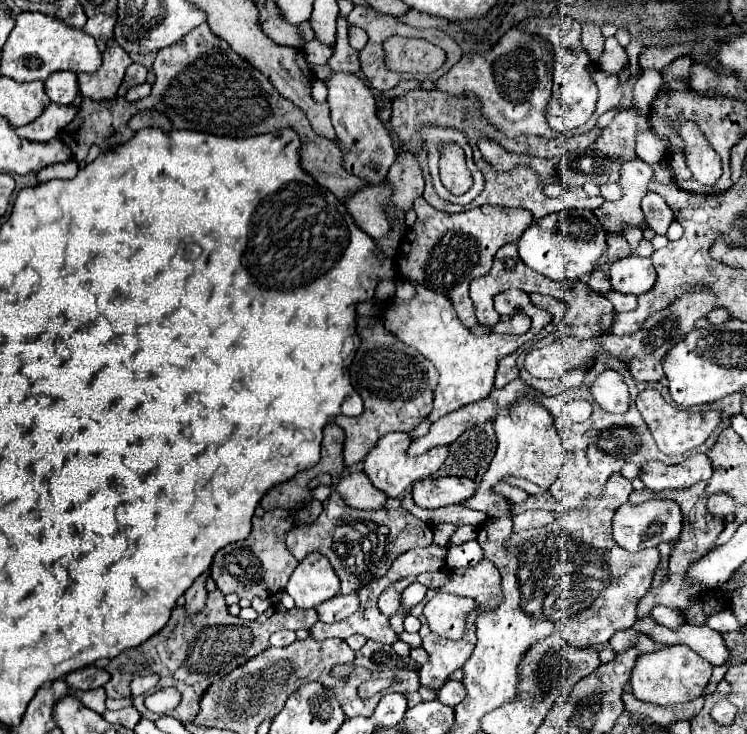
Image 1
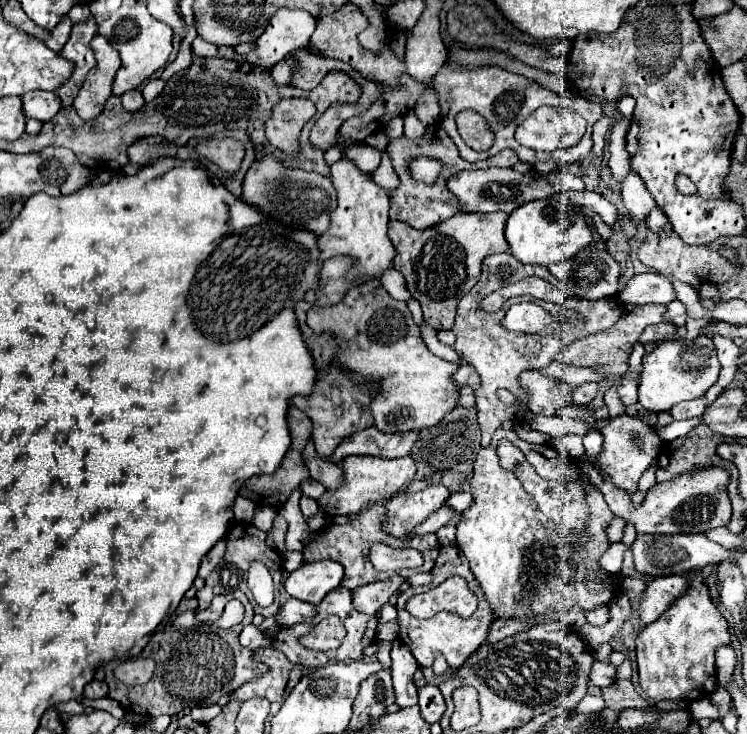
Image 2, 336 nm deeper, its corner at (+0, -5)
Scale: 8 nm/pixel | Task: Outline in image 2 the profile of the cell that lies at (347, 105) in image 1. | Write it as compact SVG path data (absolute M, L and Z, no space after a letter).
M341 159L331 165L331 183L337 191L337 209L331 213L329 229L319 237L319 259L327 261L335 255L347 255L353 259L353 267L345 273L349 283L369 283L381 279L381 275L393 267L393 257L397 253L395 245L387 237L389 223L389 195L379 187L371 175L359 171L351 161Z

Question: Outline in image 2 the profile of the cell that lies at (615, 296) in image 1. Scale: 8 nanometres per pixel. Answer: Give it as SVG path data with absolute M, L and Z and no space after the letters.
M587 247L567 261L547 267L561 283L583 299L603 299L619 293L621 267L609 251Z

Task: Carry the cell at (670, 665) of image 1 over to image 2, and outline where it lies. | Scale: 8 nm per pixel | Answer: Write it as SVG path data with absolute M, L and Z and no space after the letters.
M699 571L687 573L689 587L671 607L637 637L637 665L641 689L655 703L661 699L697 701L717 687L715 649L731 643L727 619L713 605L705 577Z

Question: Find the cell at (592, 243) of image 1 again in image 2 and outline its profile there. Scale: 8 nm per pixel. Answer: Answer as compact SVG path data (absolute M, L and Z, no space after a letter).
M537 199L523 203L509 213L505 223L505 239L511 247L511 253L519 261L531 265L551 265L571 259L575 253L583 251L589 243L593 243L593 233L587 227L579 207L561 199Z

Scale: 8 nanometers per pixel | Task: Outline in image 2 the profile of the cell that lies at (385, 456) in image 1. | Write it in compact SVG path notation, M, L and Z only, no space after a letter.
M351 455L341 461L343 469L343 483L337 489L327 489L319 499L317 505L329 515L355 515L363 511L369 503L383 503L397 495L405 485L409 485L415 477L415 461L411 457L401 459L379 459L379 457L361 457Z

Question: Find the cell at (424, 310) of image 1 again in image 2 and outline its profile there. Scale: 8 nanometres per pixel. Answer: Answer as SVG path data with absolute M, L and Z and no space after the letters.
M381 283L351 287L335 307L309 309L307 325L315 333L331 333L339 341L339 351L333 355L339 367L347 367L377 383L369 413L379 431L421 431L437 425L445 413L457 407L457 385L451 379L457 365L427 349L407 305L395 301Z

